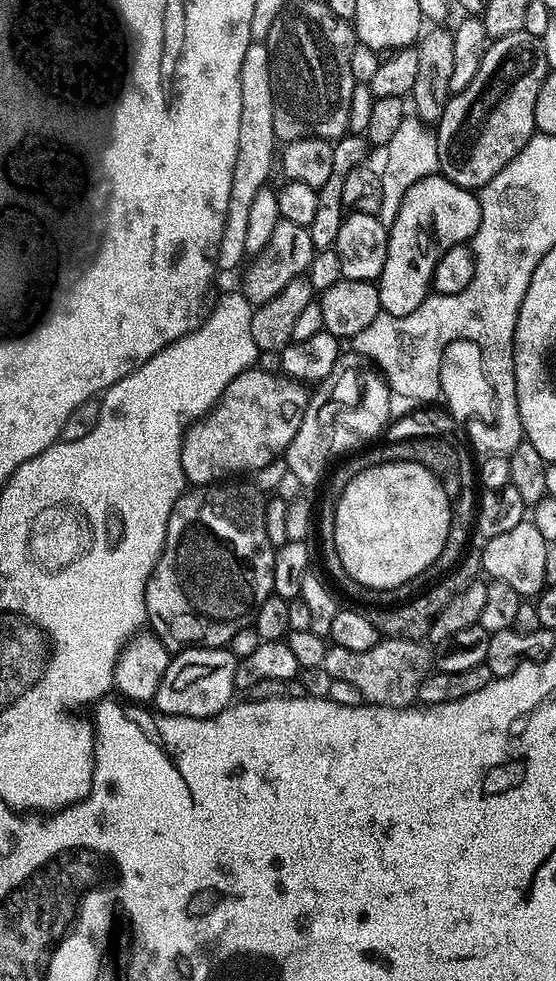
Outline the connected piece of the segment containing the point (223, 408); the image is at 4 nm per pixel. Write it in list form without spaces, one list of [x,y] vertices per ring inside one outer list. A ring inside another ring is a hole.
[[[259,366],[238,374],[208,416],[197,420],[185,433],[185,481],[199,486],[223,481],[224,472],[255,474],[276,457],[283,457],[294,434],[298,434],[298,426],[302,426],[309,399],[309,389],[303,383],[263,373]]]

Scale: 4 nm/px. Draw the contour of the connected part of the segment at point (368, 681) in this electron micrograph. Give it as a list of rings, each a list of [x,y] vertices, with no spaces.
[[[381,638],[377,644],[370,646],[370,650],[346,650],[332,646],[324,659],[324,669],[332,680],[350,682],[350,686],[358,690],[361,701],[377,704],[380,708],[407,708],[415,705],[420,687],[433,668],[433,649],[419,640]]]

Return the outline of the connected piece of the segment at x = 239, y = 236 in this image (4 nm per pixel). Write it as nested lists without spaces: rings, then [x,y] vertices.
[[[253,42],[246,50],[240,81],[242,82],[242,122],[238,122],[238,158],[234,162],[234,182],[230,190],[230,206],[226,210],[226,226],[216,267],[221,273],[232,272],[246,259],[246,225],[250,206],[258,192],[266,187],[272,168],[278,164],[278,141],[274,134],[274,94],[268,45]]]

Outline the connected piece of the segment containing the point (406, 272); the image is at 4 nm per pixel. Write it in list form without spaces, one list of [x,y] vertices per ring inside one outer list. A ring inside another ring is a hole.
[[[442,175],[427,176],[407,191],[392,225],[388,229],[388,258],[378,281],[380,307],[387,315],[405,316],[414,314],[418,306],[433,291],[432,279],[436,277],[442,254],[459,244],[468,244],[480,225],[480,197],[475,191],[458,186]]]

